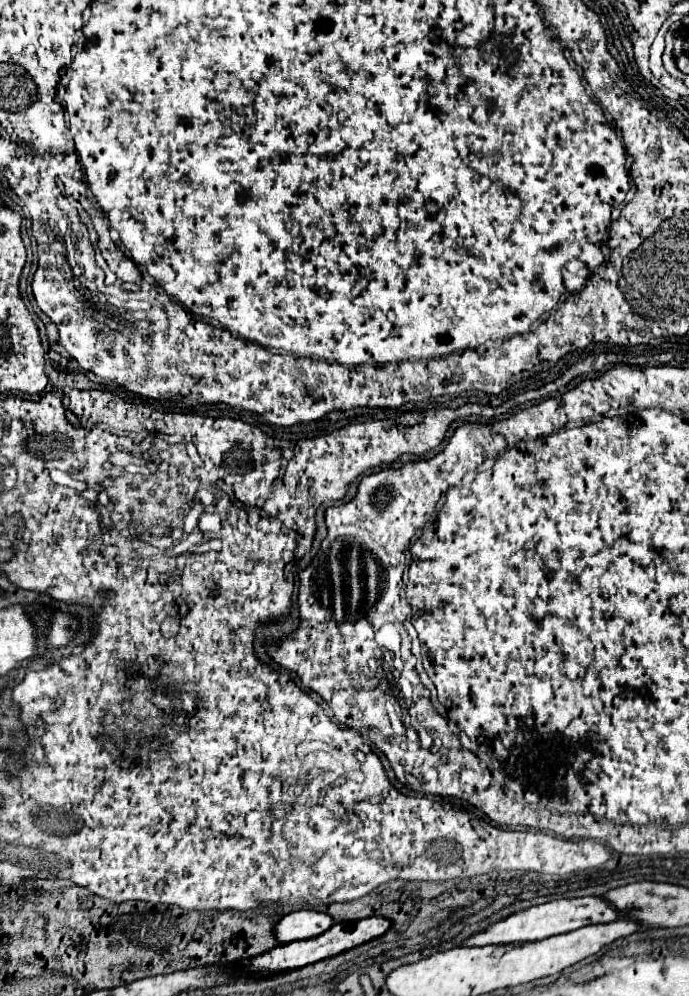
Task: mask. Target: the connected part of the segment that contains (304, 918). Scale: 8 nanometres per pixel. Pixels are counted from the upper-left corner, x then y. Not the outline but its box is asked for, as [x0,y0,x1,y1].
[275,910,335,944]

